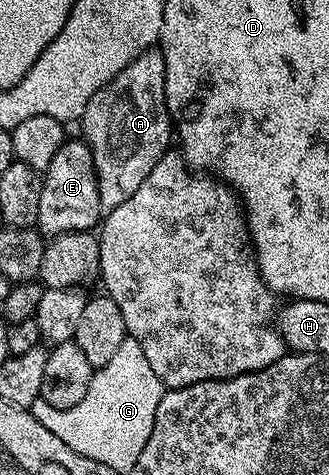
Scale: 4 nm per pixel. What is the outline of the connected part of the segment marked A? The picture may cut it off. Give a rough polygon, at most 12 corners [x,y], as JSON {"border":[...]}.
{"border":[[161,47],[80,117],[103,213],[171,147]]}

